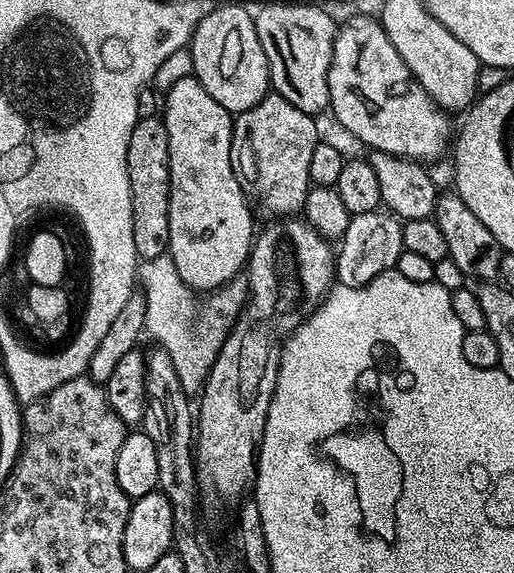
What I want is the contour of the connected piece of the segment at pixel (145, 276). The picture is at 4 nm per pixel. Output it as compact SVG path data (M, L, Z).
M169 253L143 260L139 264L138 283L145 297L145 332L172 357L176 375L186 395L201 392L207 373L210 371L219 349L237 322L245 307L249 286L241 278L205 296L206 301L198 309L197 294L179 277L179 270Z

